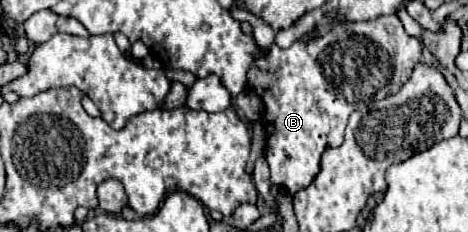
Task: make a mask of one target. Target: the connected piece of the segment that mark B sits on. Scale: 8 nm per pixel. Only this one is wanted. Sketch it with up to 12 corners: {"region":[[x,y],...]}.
{"region":[[398,16],[256,46],[264,158],[290,196],[350,114],[420,64]]}

